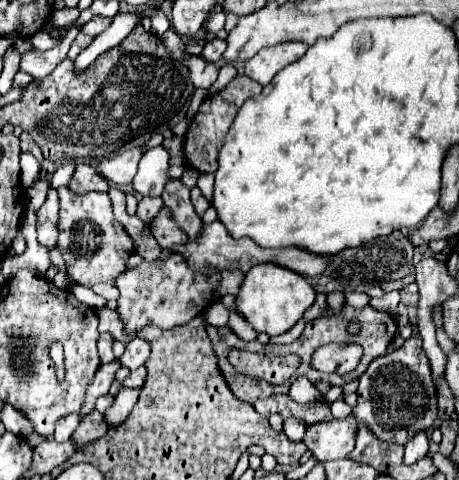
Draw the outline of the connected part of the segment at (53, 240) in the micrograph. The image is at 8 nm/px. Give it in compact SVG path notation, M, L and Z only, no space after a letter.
M50 188L46 202L36 212L38 216L38 242L46 248L58 246L58 196L56 190Z

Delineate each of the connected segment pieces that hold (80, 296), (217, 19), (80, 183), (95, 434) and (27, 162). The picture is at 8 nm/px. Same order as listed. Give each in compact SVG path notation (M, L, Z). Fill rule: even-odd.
M74 283L70 287L70 292L80 301L82 304L89 306L92 309L100 310L105 307L106 299L98 296L92 289Z
M216 12L214 16L206 18L206 22L204 22L202 28L206 28L206 32L212 32L212 34L220 32L224 28L224 12Z
M73 159L71 163L75 166L75 172L69 184L72 191L81 195L90 191L108 192L110 184L106 180L100 180L94 168L87 161Z
M94 410L92 414L88 414L88 416L80 422L80 426L78 426L76 432L70 436L70 440L72 440L74 448L80 450L84 444L88 444L88 442L104 436L108 430L110 430L110 426L104 422L104 414L100 414L100 412Z
M21 152L20 167L21 185L25 189L32 187L38 180L41 179L41 167L33 155Z

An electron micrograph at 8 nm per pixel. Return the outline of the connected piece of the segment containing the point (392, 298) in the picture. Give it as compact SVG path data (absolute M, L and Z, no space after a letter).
M397 290L387 293L382 302L382 308L388 313L393 313L400 302L400 293Z

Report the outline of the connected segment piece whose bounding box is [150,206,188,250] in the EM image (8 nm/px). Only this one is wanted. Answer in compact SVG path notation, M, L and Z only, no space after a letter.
M166 206L158 212L158 216L154 218L154 222L150 224L150 230L152 230L156 242L160 244L160 248L164 248L164 250L170 248L170 246L174 246L174 244L184 244L184 240L188 238L184 234L184 230L174 222L172 212Z

